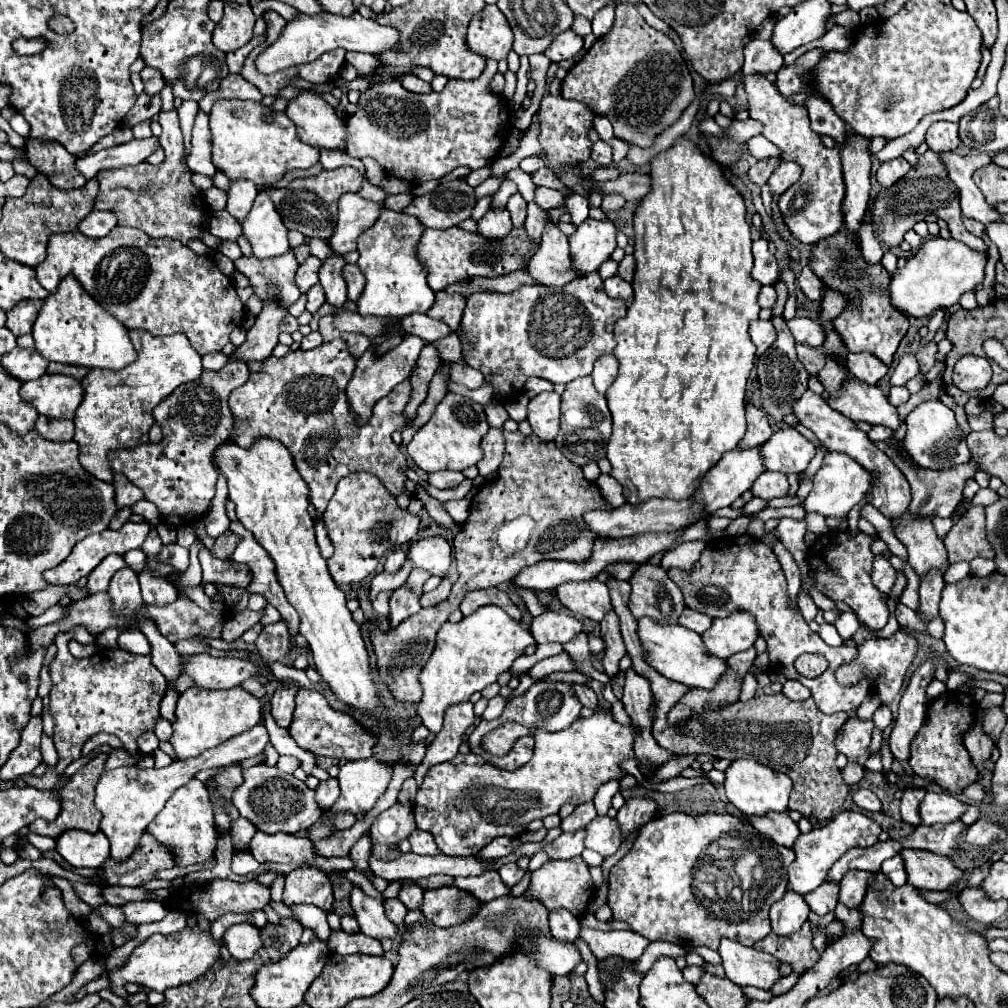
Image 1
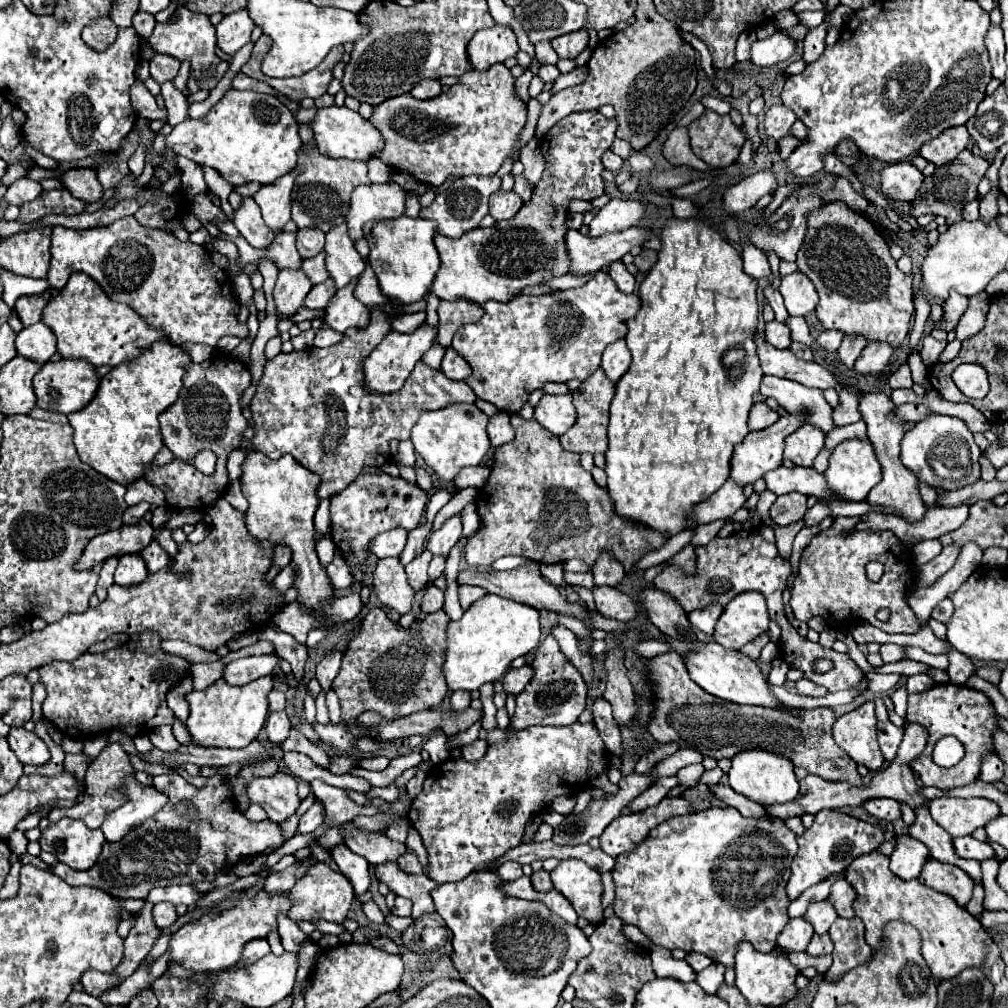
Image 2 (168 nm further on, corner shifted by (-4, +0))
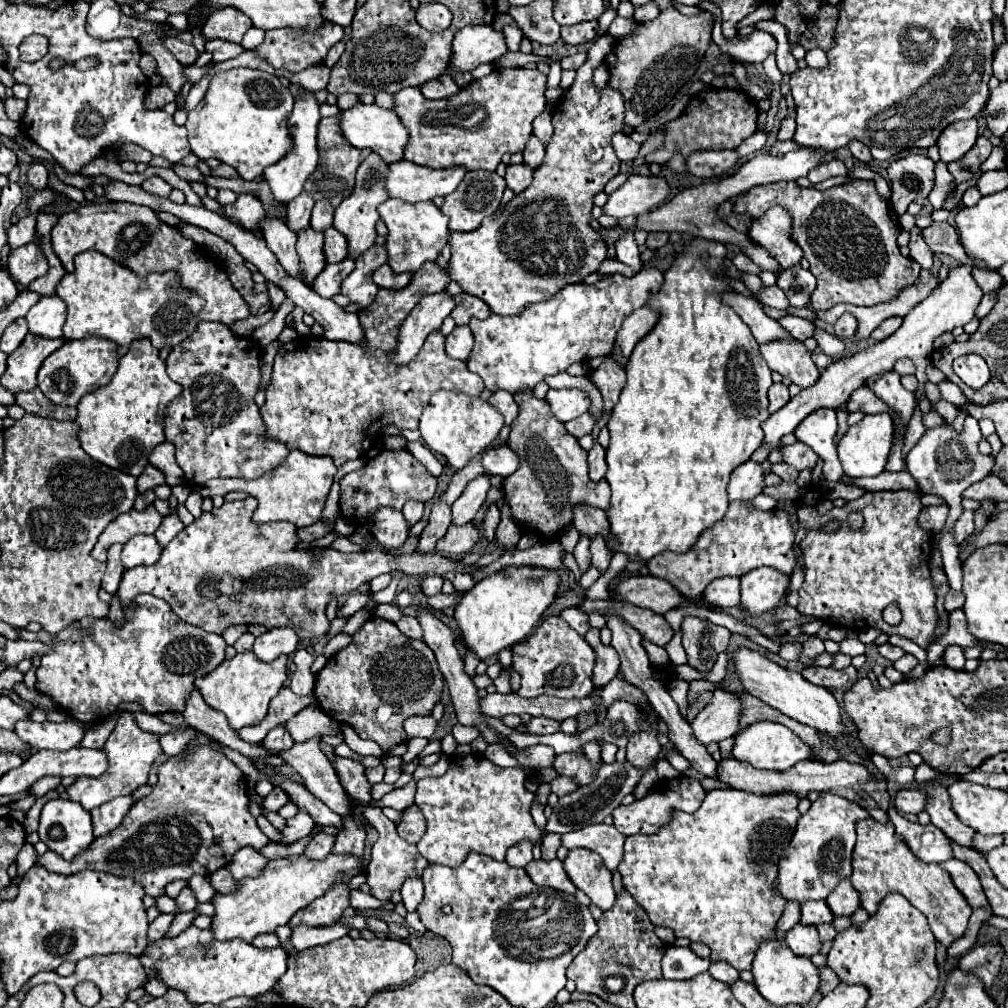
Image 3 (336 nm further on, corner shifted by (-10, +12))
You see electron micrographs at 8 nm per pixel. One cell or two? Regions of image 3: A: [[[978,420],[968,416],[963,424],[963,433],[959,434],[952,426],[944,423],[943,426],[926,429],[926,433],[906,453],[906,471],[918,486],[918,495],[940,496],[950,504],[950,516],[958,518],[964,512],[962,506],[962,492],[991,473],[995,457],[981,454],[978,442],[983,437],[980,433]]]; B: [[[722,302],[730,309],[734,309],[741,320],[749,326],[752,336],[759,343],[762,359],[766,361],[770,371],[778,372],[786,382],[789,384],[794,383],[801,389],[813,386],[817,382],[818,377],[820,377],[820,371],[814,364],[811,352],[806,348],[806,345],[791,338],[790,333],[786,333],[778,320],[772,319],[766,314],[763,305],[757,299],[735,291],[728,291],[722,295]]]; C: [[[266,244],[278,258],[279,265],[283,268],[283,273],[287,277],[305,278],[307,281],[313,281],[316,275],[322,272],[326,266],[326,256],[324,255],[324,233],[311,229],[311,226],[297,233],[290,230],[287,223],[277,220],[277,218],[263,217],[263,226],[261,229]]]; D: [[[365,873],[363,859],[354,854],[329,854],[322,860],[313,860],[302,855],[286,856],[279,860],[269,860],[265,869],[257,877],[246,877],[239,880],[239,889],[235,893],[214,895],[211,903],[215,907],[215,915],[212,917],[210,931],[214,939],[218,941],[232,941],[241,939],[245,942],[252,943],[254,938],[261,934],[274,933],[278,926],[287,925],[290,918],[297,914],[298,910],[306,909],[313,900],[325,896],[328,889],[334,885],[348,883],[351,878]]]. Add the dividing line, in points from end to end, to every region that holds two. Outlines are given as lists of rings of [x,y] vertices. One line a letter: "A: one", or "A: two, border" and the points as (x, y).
A: one
B: two, border (790, 337), (774, 338), (759, 343)
C: two, border (297, 233), (295, 245), (299, 258), (299, 276)
D: one

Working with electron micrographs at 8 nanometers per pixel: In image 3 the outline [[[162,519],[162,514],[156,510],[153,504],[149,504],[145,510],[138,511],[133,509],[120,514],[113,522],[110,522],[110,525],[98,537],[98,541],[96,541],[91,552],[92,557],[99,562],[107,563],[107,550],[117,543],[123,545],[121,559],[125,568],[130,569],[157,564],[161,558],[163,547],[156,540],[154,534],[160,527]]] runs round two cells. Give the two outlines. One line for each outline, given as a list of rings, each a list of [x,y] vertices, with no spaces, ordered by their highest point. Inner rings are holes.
[[[149,504],[145,510],[130,510],[117,516],[106,527],[92,549],[91,555],[97,561],[107,563],[107,550],[113,544],[126,544],[130,538],[136,535],[154,535],[160,523],[162,514],[156,510],[153,504]]]
[[[136,535],[123,544],[121,559],[125,568],[157,564],[162,555],[162,545],[154,535]]]

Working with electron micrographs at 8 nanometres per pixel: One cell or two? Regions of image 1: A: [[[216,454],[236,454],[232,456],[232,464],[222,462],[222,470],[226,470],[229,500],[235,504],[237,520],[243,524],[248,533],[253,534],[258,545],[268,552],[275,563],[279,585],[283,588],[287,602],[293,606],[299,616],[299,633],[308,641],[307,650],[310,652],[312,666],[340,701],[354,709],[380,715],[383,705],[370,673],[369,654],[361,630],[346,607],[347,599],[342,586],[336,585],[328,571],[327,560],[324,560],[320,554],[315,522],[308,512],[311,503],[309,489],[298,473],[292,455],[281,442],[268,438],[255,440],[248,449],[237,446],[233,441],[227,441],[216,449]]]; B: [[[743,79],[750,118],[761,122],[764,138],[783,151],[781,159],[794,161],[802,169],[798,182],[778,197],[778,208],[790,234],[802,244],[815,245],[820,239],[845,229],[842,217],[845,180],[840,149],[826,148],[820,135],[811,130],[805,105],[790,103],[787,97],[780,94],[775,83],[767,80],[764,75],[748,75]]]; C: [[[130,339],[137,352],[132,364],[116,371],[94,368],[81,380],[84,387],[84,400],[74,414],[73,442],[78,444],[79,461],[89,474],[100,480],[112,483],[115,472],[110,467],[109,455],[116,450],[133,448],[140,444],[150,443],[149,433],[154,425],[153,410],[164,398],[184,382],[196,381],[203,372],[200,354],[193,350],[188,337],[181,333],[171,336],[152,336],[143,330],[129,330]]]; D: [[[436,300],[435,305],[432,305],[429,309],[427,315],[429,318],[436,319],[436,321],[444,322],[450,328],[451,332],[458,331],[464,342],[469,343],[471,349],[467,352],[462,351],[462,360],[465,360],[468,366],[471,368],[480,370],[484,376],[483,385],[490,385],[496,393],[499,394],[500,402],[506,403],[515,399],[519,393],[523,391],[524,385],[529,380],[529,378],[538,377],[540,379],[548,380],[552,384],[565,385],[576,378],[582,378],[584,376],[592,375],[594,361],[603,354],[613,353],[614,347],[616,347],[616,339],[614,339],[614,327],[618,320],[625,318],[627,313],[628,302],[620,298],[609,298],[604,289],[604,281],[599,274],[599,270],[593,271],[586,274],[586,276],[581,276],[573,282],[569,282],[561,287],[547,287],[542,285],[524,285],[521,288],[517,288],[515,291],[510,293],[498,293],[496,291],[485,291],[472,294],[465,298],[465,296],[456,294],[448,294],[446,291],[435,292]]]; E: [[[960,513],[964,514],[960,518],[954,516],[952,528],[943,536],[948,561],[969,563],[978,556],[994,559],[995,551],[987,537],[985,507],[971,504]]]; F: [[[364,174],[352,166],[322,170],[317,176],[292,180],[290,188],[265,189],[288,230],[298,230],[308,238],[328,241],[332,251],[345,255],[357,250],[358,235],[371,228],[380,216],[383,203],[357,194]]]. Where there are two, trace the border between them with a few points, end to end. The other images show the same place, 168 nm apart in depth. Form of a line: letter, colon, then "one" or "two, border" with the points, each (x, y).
A: one
B: one
C: one
D: two, border (467, 299), (463, 307), (458, 331)
E: one
F: two, border (356, 193), (346, 192), (338, 199), (338, 216), (328, 241)

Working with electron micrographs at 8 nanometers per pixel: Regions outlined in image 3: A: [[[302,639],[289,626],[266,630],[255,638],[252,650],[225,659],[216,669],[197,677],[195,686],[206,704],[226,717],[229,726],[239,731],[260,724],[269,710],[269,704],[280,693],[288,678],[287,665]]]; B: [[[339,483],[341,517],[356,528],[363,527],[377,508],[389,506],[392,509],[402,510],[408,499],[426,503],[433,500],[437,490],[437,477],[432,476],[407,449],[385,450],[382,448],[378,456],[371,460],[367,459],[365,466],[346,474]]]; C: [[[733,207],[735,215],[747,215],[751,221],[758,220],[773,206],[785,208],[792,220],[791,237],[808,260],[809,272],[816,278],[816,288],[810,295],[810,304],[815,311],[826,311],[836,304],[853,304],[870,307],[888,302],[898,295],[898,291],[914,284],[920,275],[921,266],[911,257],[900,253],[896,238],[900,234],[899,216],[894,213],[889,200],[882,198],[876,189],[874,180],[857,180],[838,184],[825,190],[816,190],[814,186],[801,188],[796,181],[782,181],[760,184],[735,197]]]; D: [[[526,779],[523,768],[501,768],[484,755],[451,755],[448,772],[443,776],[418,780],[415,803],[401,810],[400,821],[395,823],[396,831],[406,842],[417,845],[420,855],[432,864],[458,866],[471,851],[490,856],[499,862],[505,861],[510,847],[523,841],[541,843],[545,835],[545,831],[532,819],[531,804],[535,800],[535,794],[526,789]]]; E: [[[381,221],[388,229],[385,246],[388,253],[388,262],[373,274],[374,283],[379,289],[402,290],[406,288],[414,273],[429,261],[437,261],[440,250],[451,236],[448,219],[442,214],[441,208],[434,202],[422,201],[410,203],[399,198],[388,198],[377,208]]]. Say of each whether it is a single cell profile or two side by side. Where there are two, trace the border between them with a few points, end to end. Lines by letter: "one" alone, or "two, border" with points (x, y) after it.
A: two, border (252, 649), (258, 657), (266, 661), (274, 659), (281, 653), (290, 656)
B: one
C: one
D: two, border (415, 803), (424, 818), (426, 826), (417, 841), (417, 845)
E: two, border (387, 263), (391, 269), (397, 272), (408, 270), (413, 273)

